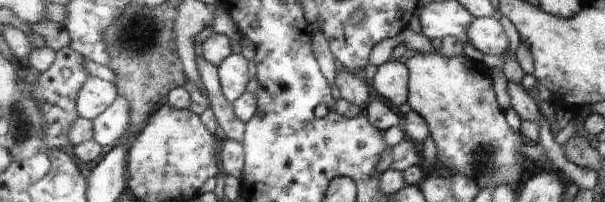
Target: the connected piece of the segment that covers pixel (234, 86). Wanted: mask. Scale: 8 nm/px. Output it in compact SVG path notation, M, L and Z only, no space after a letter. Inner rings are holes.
M234 53L217 66L222 93L228 102L233 103L242 96L250 82L248 62L242 53Z

